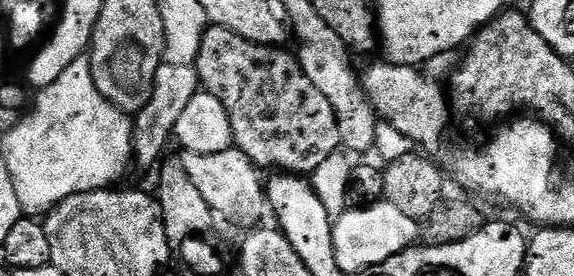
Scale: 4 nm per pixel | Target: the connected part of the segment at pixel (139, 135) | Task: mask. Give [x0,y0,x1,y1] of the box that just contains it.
[132,63,199,169]

